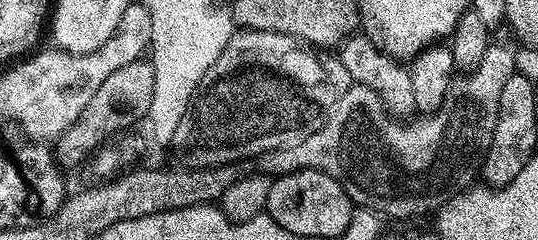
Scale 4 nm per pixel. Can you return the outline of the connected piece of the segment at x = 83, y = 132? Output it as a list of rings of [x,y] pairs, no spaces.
[[[140,59],[114,71],[105,83],[94,92],[85,109],[75,122],[53,141],[53,152],[56,161],[64,170],[75,169],[86,162],[88,157],[113,133],[119,133],[130,125],[144,120],[149,107],[155,100],[155,72],[150,60]]]

